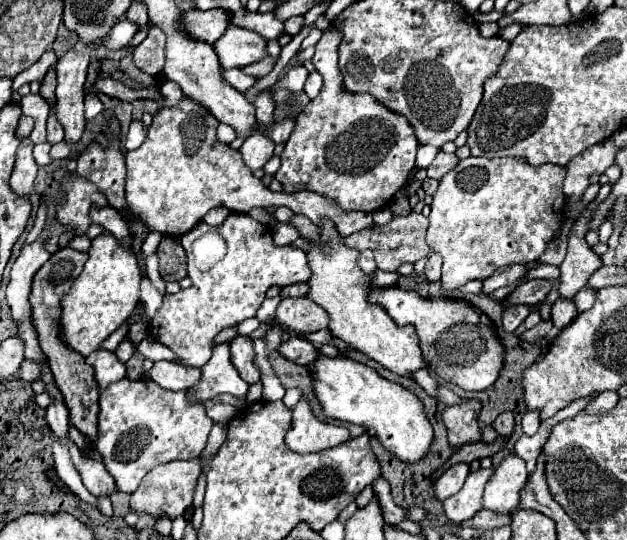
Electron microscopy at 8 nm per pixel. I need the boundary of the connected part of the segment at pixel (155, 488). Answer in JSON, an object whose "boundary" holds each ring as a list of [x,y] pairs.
{"boundary":[[[188,459],[188,461],[172,461],[164,463],[160,467],[154,467],[140,483],[140,487],[132,493],[130,507],[134,511],[146,511],[152,517],[168,515],[170,519],[182,515],[192,505],[192,495],[196,487],[196,479],[200,475],[200,459]]]}

